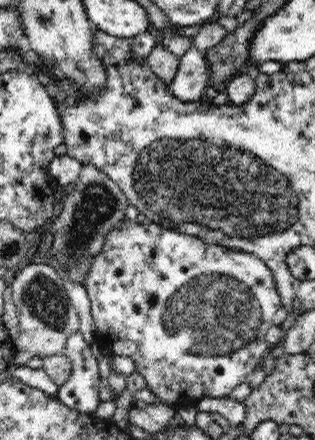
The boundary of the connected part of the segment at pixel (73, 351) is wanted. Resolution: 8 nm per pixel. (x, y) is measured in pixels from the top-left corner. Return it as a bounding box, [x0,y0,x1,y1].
[56,332,101,413]

